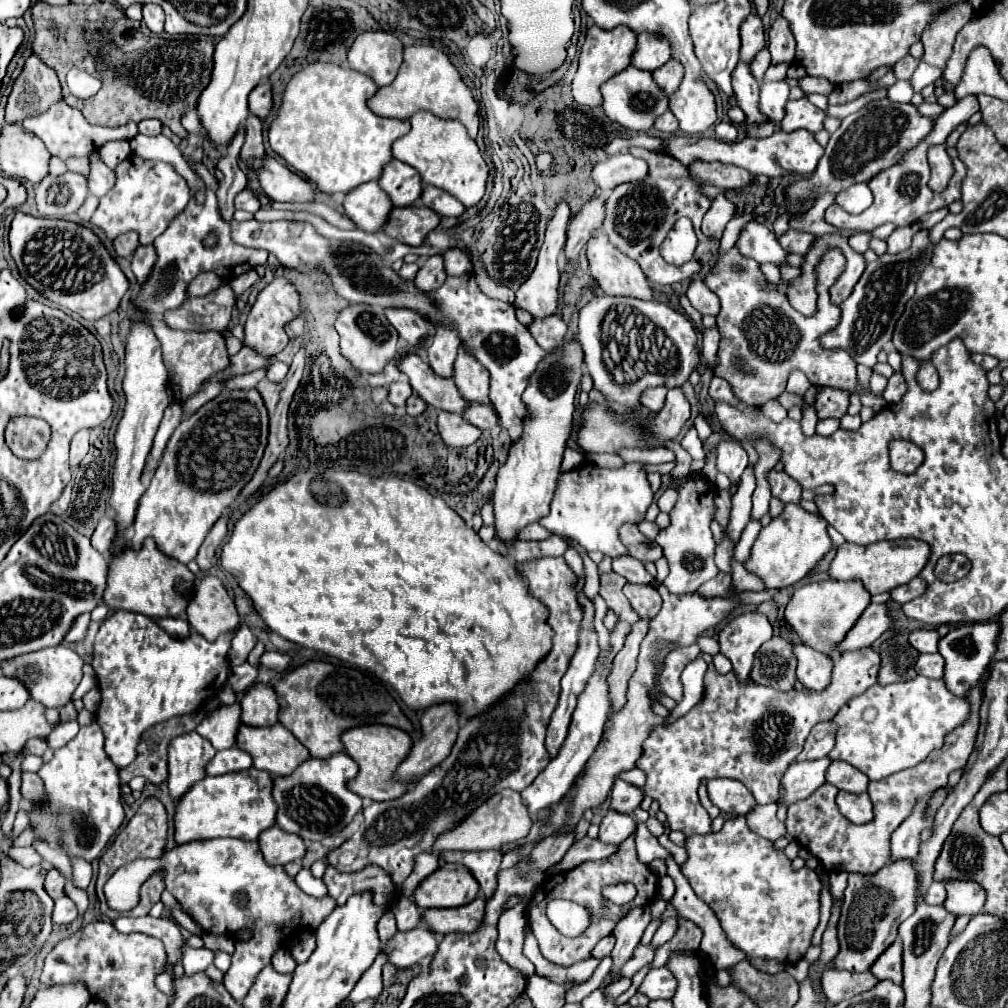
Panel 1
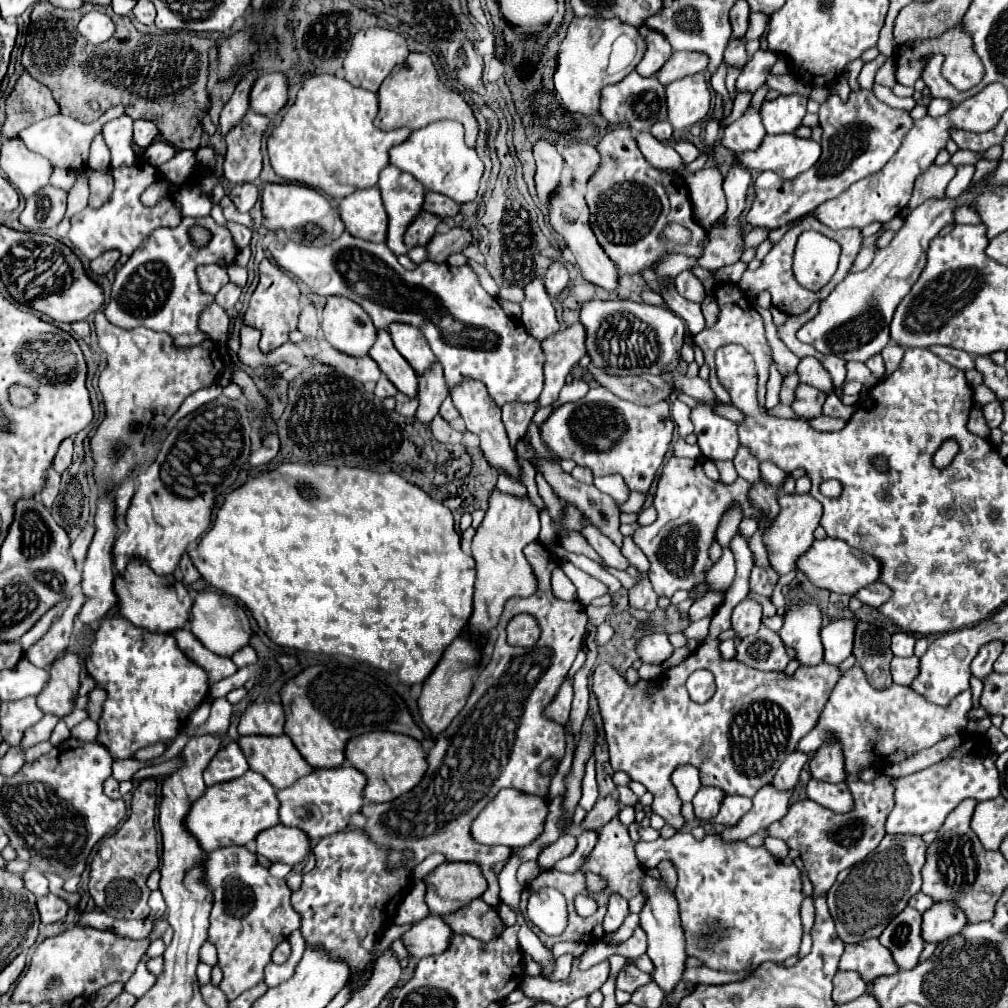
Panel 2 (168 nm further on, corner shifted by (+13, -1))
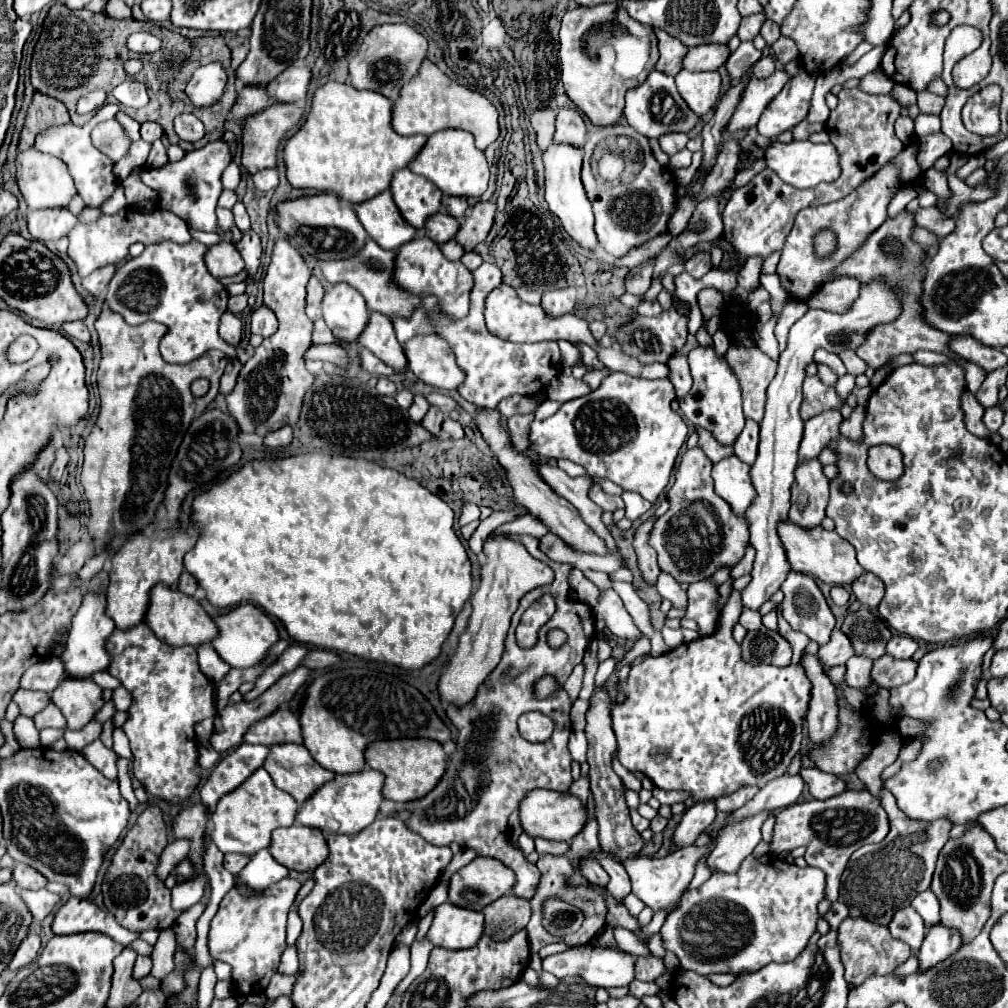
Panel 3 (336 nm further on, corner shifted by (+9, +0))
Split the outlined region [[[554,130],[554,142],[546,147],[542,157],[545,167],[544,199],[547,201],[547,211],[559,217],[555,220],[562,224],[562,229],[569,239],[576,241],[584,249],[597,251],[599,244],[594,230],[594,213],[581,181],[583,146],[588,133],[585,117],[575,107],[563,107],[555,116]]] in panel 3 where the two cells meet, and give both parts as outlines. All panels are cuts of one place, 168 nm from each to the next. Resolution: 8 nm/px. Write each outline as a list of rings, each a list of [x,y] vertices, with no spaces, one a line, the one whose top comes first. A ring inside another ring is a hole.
[[[563,107],[557,111],[554,130],[554,142],[564,142],[583,148],[587,140],[585,117],[575,107]]]
[[[553,142],[546,147],[542,157],[545,167],[544,199],[547,201],[548,213],[559,217],[555,220],[562,224],[569,239],[576,241],[584,249],[597,251],[599,244],[594,230],[594,213],[581,181],[583,156],[582,147],[564,142]]]

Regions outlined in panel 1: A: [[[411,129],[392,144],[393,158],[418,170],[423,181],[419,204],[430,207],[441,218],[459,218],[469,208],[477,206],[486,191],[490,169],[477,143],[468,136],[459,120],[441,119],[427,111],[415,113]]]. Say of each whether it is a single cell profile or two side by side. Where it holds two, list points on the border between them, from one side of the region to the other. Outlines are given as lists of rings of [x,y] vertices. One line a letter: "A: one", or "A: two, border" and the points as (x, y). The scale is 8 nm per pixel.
A: two, border (423, 184), (432, 184), (442, 188), (455, 196), (468, 208)

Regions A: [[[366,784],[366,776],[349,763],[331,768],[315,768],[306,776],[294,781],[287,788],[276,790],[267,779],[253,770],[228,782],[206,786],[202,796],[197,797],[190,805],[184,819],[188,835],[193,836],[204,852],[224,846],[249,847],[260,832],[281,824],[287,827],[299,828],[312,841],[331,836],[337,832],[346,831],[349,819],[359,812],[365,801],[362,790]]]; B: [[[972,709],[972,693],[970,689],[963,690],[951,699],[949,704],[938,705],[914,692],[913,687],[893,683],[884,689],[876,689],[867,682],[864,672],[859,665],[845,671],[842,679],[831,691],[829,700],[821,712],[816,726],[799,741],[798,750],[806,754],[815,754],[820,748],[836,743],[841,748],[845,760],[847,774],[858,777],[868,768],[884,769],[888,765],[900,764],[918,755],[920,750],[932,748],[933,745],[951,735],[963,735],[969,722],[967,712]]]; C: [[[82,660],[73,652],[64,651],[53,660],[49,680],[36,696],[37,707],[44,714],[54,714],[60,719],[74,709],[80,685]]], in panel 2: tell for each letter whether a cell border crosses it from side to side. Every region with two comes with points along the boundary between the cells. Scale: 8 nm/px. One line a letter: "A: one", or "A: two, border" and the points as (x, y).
A: two, border (276, 790), (275, 794), (279, 804), (277, 814), (280, 822)
B: one
C: one

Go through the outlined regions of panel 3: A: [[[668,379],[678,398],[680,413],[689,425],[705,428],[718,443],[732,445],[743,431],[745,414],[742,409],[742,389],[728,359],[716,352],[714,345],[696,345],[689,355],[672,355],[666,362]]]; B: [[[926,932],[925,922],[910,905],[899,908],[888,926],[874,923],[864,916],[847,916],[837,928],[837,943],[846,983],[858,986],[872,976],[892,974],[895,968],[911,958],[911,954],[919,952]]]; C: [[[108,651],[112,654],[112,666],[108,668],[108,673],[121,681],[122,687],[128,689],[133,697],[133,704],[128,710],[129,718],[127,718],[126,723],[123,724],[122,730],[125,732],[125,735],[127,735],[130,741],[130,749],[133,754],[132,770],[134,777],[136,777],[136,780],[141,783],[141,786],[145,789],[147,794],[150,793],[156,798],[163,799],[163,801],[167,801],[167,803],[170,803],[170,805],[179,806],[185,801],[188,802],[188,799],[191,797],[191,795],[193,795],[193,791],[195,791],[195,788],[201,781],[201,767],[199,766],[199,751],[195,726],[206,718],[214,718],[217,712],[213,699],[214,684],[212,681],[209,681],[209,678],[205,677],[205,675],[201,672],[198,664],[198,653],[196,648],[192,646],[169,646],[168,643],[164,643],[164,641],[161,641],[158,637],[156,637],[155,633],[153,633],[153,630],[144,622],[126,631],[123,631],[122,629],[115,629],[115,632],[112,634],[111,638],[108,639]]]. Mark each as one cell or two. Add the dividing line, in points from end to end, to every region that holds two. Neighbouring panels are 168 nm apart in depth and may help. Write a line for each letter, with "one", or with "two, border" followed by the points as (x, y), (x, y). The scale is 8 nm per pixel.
A: two, border (687, 355), (687, 364), (692, 384), (689, 390), (678, 398)
B: two, border (888, 925), (889, 932), (903, 941), (912, 953)
C: one

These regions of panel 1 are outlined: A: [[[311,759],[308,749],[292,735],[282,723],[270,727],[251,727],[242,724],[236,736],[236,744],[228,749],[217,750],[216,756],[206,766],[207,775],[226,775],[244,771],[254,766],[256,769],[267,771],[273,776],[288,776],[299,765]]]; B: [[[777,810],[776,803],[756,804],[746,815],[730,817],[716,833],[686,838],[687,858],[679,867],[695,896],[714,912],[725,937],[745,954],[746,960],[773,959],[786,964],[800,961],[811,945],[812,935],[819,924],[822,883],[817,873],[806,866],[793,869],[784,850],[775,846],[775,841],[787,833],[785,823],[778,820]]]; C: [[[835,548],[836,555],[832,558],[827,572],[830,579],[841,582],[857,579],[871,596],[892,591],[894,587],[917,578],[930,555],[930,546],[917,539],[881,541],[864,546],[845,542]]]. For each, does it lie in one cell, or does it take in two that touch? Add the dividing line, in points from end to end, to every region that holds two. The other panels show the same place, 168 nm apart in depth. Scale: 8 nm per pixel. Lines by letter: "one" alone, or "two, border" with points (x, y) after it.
A: two, border (234, 744), (250, 755), (253, 765)
B: two, border (743, 815), (745, 823), (752, 831), (774, 842)
C: one

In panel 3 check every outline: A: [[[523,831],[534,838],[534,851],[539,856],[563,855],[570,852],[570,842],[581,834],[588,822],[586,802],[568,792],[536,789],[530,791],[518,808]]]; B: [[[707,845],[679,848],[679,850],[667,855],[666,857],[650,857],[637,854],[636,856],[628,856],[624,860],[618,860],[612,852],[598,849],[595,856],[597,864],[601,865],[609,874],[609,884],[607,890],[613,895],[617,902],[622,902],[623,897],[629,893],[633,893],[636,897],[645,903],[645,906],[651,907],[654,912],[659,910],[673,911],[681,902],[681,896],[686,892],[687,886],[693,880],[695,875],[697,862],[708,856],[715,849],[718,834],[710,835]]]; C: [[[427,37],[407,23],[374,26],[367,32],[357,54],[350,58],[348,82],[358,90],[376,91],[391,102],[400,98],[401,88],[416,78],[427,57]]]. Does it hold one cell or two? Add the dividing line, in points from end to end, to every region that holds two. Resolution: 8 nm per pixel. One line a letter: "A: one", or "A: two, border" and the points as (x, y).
A: two, border (533, 837), (540, 835), (544, 838), (565, 841), (569, 844)
B: two, border (620, 860), (621, 866), (629, 877), (629, 885), (632, 892)
C: one

